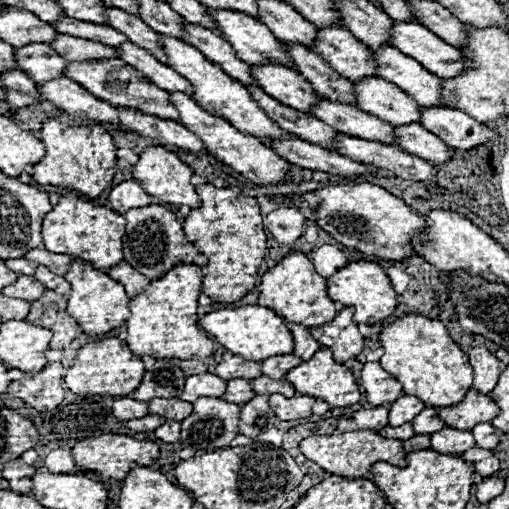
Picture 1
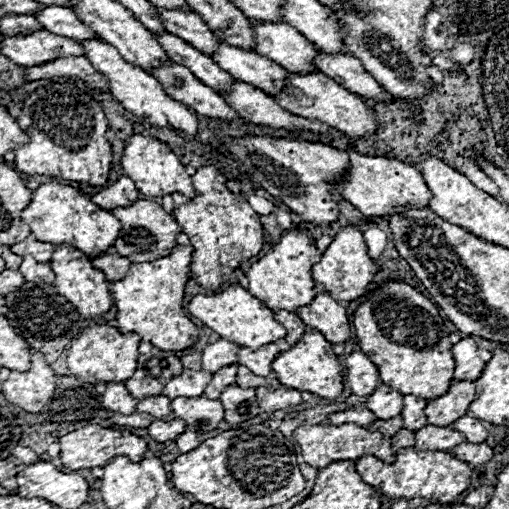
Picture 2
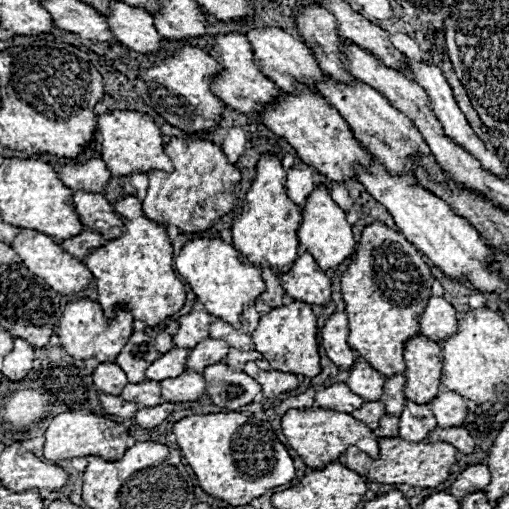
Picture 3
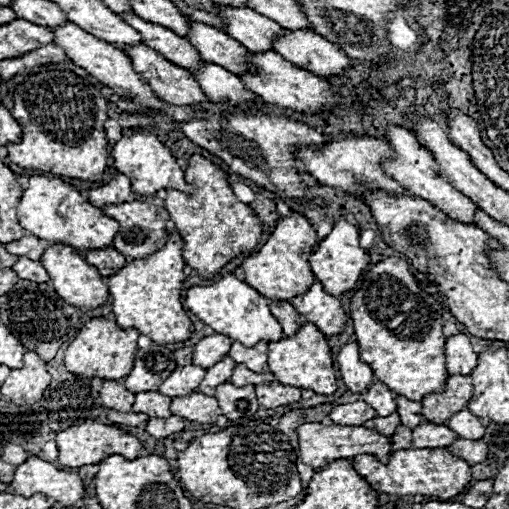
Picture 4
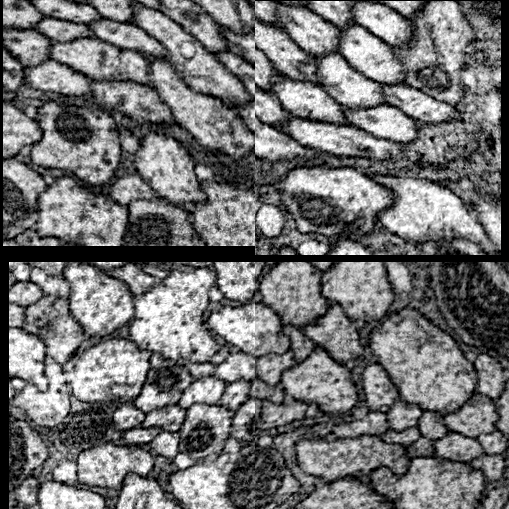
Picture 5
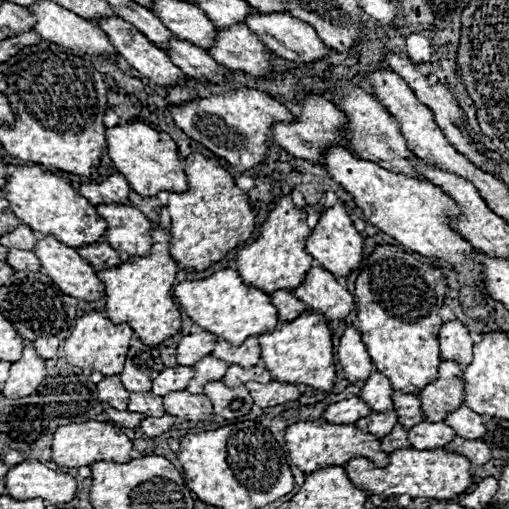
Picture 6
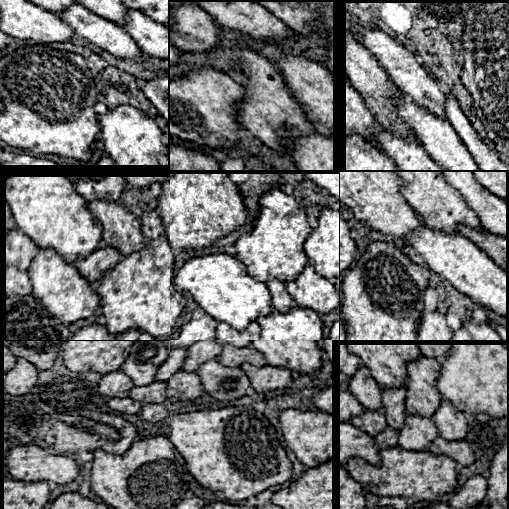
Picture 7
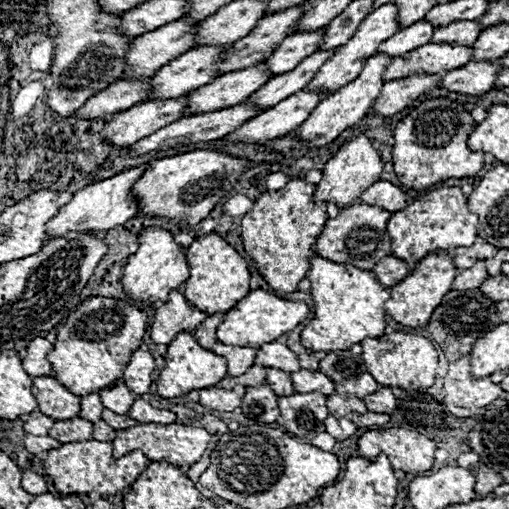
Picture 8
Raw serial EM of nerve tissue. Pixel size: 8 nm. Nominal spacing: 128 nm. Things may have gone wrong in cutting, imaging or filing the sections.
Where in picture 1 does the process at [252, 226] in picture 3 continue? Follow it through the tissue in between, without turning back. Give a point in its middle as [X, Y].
[294, 289]

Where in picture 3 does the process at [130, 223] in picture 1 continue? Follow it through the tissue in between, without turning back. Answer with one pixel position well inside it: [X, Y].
[96, 212]

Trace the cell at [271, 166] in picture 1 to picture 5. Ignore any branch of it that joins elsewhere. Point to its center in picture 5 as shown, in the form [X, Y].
[212, 125]

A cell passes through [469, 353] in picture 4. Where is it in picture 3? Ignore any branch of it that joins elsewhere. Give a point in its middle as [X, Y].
[439, 321]

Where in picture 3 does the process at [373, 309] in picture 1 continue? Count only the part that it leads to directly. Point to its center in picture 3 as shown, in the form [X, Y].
[325, 232]

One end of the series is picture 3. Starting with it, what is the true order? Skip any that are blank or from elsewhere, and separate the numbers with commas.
3, 7, 6, 4, 2, 8, 5, 1

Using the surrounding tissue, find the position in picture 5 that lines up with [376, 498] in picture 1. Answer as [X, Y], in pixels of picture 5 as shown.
[381, 506]

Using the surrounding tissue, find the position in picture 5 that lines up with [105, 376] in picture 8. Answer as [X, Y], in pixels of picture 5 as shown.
[411, 391]

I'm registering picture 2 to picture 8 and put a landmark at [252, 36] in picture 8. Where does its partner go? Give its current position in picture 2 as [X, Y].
[264, 30]

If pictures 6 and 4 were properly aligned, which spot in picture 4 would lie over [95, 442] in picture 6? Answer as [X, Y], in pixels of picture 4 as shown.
[97, 439]

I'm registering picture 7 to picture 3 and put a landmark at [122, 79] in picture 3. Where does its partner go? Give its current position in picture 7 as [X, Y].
[114, 72]

